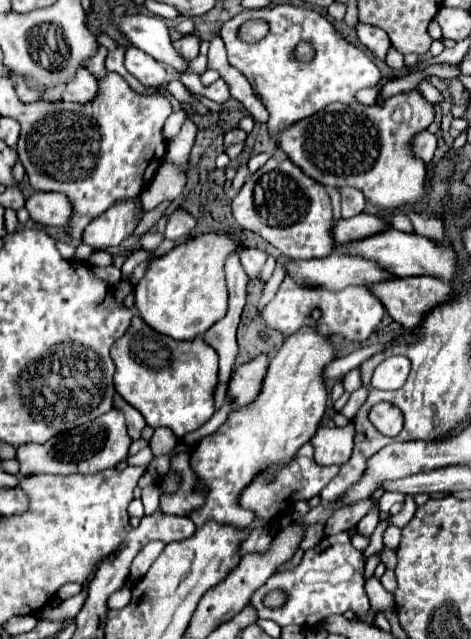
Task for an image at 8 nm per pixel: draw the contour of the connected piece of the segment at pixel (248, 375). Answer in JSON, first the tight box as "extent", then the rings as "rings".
{"extent":[228,355,268,405],"rings":[[[266,355],[238,367],[232,375],[230,385],[228,385],[230,387],[228,397],[232,397],[236,405],[246,405],[248,401],[252,401],[252,397],[256,397],[256,393],[260,391],[266,367],[268,367]]]}

